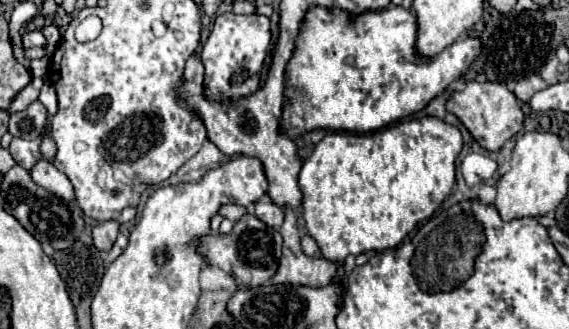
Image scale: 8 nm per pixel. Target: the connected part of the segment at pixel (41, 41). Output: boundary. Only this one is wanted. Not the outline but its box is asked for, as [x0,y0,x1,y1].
[21,30,47,48]

